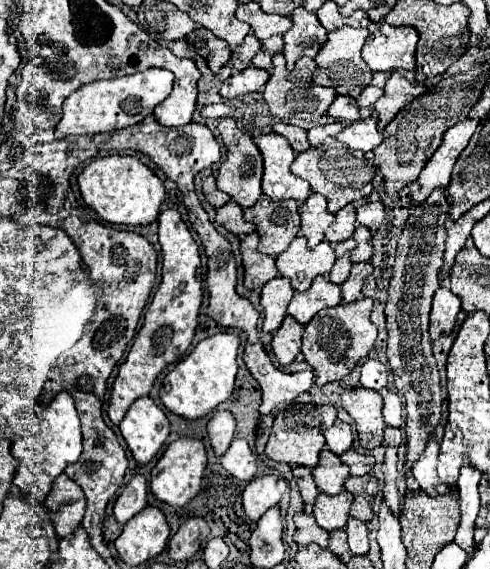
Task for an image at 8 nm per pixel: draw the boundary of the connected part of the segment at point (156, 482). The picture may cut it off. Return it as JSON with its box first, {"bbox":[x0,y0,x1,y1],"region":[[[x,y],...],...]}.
{"bbox":[150,437,206,507],"region":[[[188,437],[176,439],[174,443],[168,445],[164,455],[154,465],[152,477],[150,477],[150,491],[158,501],[168,503],[172,507],[182,507],[200,493],[204,469],[206,469],[206,449],[202,441],[188,439]]]}

